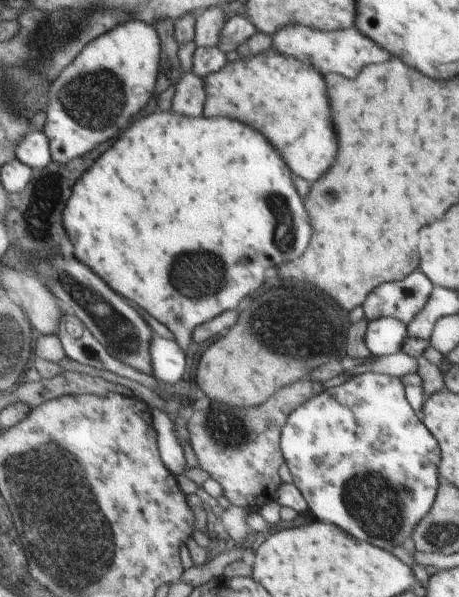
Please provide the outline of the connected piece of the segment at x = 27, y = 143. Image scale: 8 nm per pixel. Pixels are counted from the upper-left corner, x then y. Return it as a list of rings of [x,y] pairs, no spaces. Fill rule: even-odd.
[[[33,129],[17,145],[16,158],[38,172],[51,162],[50,148],[49,137],[44,132]]]

